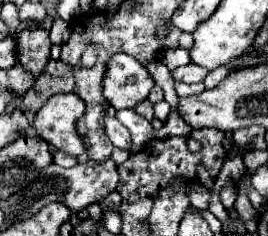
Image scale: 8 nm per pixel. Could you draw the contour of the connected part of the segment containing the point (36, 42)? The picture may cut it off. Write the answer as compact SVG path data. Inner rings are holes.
M40 24L34 28L24 28L16 34L16 54L18 64L38 78L50 56L50 32Z

